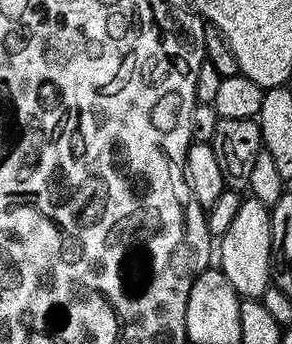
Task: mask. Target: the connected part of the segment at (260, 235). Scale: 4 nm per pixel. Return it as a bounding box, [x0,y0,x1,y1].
[218,198,273,298]

